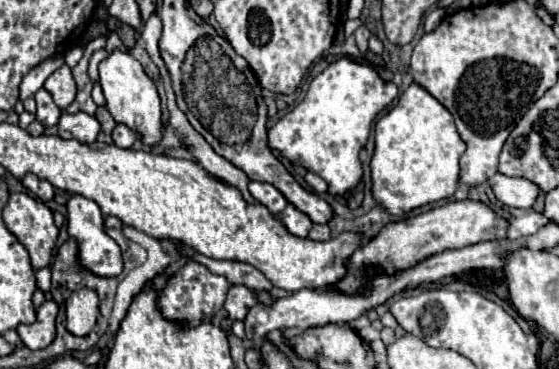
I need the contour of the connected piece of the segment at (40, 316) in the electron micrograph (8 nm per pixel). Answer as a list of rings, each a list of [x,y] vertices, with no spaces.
[[[46,300],[42,306],[38,306],[36,308],[36,322],[30,326],[22,324],[16,328],[24,346],[28,346],[30,350],[46,348],[56,336],[56,328],[54,328],[56,314],[58,314],[58,304],[54,300]]]

